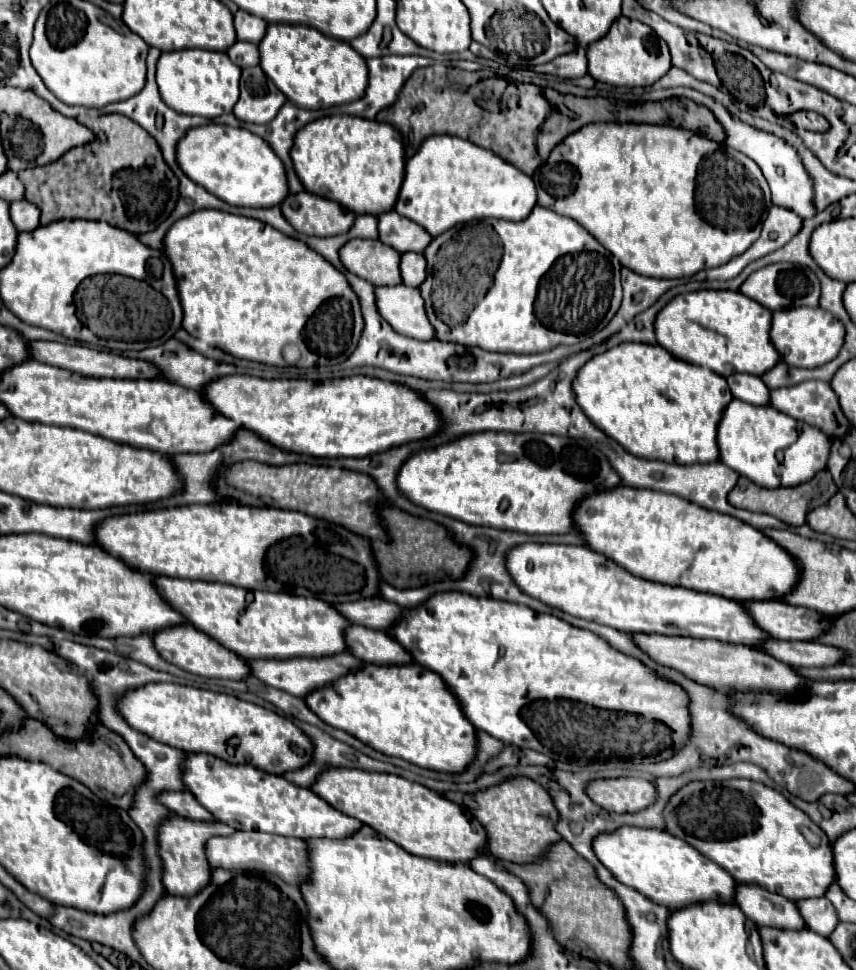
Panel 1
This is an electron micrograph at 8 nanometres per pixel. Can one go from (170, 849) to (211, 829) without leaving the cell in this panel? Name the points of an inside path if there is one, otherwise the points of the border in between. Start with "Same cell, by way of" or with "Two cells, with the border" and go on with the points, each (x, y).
Same cell, by way of (187, 846)

